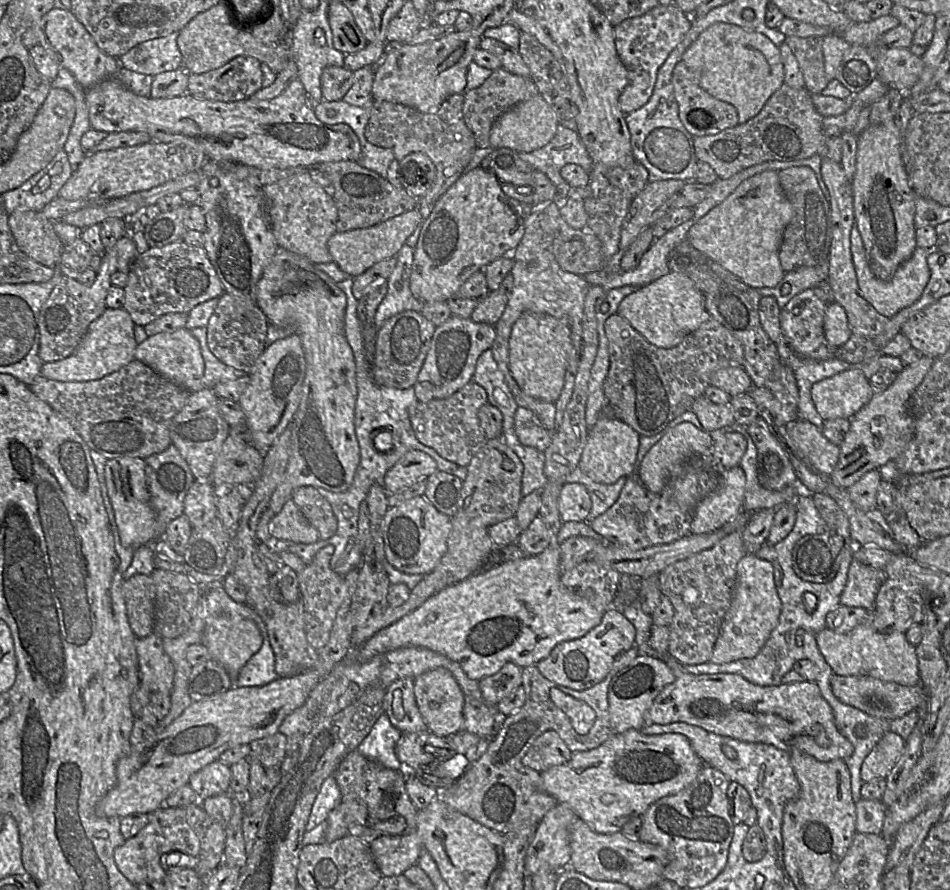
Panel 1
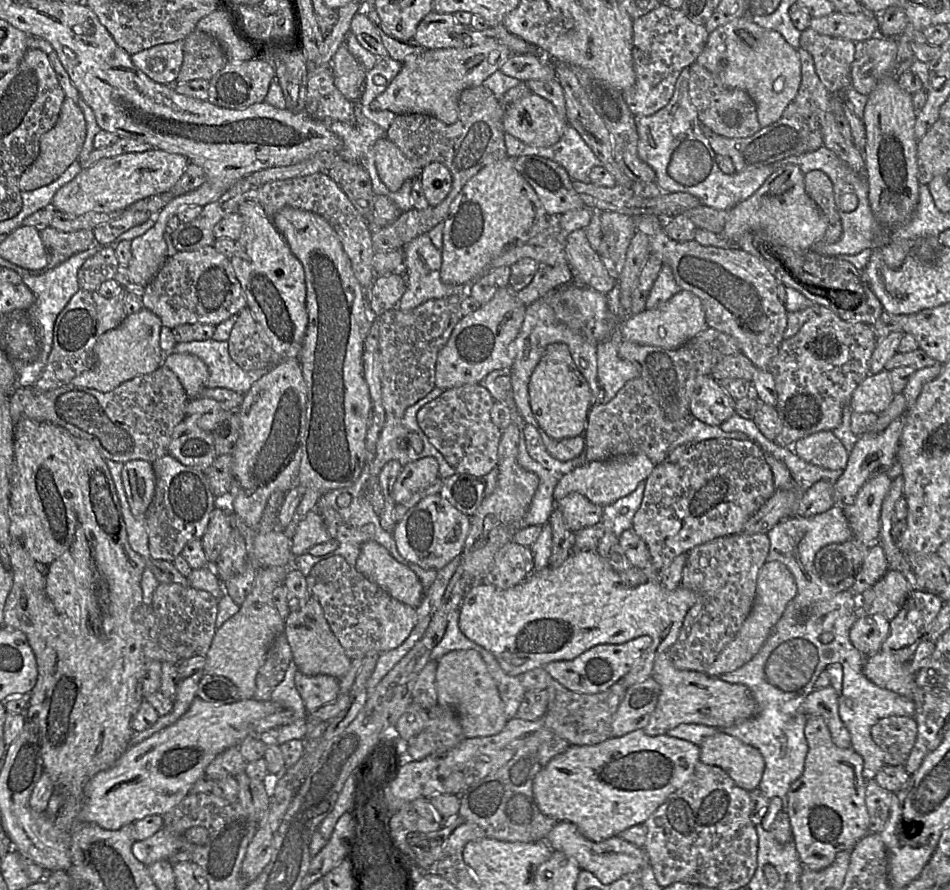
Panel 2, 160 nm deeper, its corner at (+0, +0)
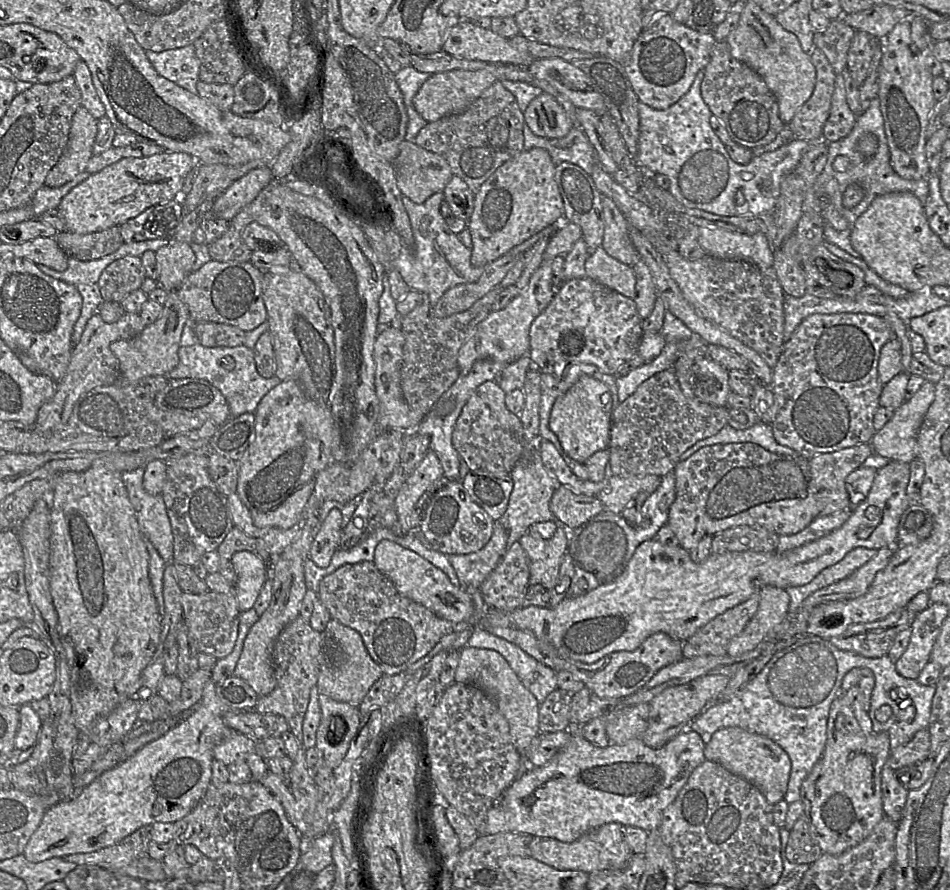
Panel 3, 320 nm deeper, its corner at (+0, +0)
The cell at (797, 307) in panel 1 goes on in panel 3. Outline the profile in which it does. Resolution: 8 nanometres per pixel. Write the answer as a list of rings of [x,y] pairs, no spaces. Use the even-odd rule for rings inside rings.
[[[866,313],[814,314],[807,317],[796,329],[791,338],[784,342],[777,364],[773,368],[771,390],[775,400],[775,416],[771,422],[775,440],[795,450],[806,458],[817,454],[830,453],[845,448],[868,443],[870,444],[876,430],[873,426],[875,412],[880,408],[879,398],[883,385],[878,377],[878,361],[880,351],[885,343],[892,338],[892,332],[883,317]]]

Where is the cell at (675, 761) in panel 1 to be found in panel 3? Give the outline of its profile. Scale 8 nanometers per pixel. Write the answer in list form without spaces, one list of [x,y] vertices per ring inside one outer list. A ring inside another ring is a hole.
[[[569,726],[568,729],[571,733],[568,744],[544,766],[523,769],[489,808],[484,834],[517,832],[572,842],[608,823],[650,832],[658,828],[664,810],[675,800],[692,772],[706,760],[704,742],[697,732],[690,729],[682,730],[659,748],[645,745],[639,737],[623,744],[610,743],[602,748],[588,742],[581,734],[580,726]]]

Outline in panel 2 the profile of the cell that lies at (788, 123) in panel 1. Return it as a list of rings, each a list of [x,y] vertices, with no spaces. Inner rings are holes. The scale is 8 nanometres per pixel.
[[[794,101],[786,107],[778,121],[761,127],[754,135],[746,138],[728,138],[718,135],[702,123],[701,131],[716,154],[731,158],[735,172],[763,167],[784,158],[805,153],[809,136],[812,133],[805,119],[798,112]]]

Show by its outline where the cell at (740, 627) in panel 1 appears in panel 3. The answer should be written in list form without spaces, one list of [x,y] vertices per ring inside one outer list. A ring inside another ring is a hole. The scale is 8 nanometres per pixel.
[[[762,585],[756,613],[745,628],[730,640],[726,654],[735,657],[756,648],[774,627],[785,620],[789,603],[790,597],[785,589]]]

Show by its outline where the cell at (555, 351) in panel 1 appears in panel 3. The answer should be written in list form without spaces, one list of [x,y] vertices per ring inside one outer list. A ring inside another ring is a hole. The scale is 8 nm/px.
[[[583,375],[555,400],[549,417],[549,428],[569,457],[584,462],[594,453],[607,449],[615,406],[613,394],[606,384],[592,376]]]

